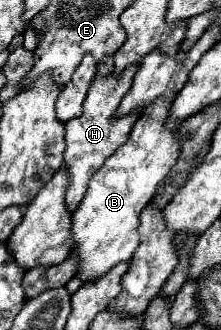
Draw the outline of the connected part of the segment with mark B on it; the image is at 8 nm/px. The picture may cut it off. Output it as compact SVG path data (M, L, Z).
M159 98L147 108L147 116L135 122L129 140L93 174L89 190L71 218L73 252L79 258L77 276L83 284L99 280L115 264L131 260L139 246L139 214L151 202L159 182L163 182L173 162L179 158L179 134L165 128L169 108L171 102L165 98Z

